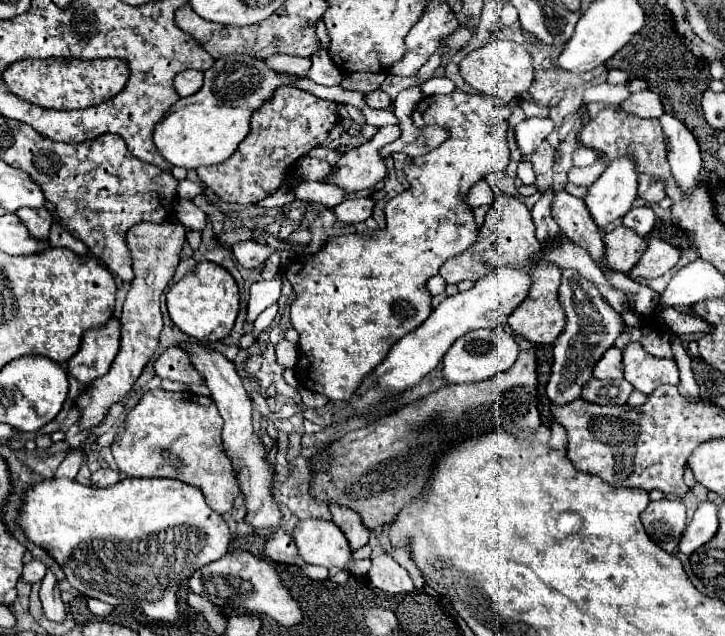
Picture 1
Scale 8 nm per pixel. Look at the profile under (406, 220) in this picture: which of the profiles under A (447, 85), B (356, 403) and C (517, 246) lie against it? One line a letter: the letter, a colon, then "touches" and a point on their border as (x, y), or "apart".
A: touches (439, 94)
B: touches (386, 356)
C: touches (459, 253)

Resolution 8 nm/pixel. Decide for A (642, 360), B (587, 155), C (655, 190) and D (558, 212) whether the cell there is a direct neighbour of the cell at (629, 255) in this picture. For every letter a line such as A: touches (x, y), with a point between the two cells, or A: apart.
A: apart
B: apart
C: apart
D: touches (602, 247)

